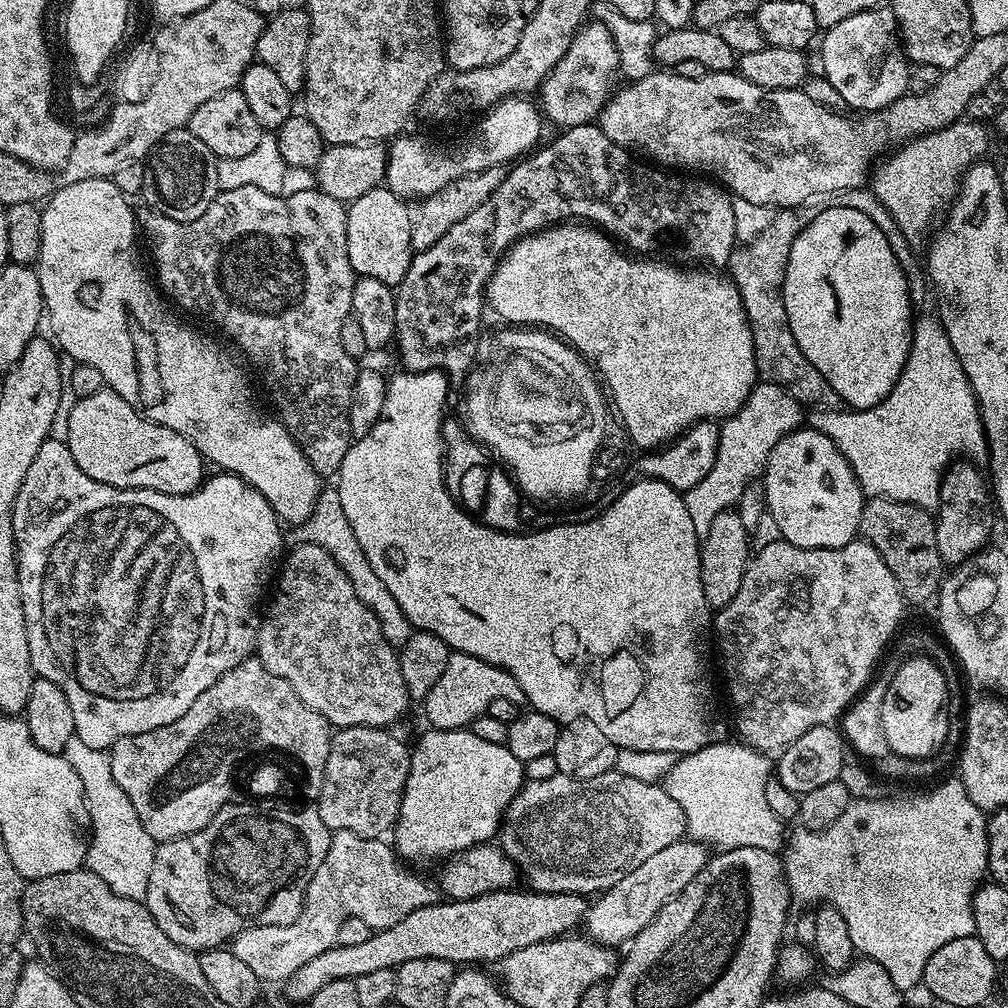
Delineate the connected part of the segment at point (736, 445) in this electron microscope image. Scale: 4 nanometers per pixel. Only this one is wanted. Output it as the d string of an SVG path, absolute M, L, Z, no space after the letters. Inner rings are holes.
M760 382L743 406L720 424L718 454L714 458L714 466L710 466L710 474L706 474L698 486L683 493L686 511L694 522L697 537L704 537L706 530L710 530L710 522L714 522L718 514L739 504L746 486L761 479L770 450L774 450L786 434L801 427L805 416L805 409L786 389L777 384Z

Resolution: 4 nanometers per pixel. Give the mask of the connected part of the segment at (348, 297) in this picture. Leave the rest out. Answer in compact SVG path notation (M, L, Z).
M238 186L238 190L220 191L214 198L214 202L206 206L206 214L190 222L178 222L174 218L166 218L161 212L144 210L144 213L142 211L139 213L138 224L142 229L143 239L145 236L149 246L152 247L152 260L156 263L154 279L160 291L181 313L189 312L189 314L184 313L189 317L201 316L202 319L209 320L214 327L221 328L226 335L232 336L233 342L248 355L247 363L249 365L252 363L260 371L260 376L268 387L268 396L276 407L275 415L280 423L298 441L317 474L322 478L328 478L328 476L335 477L339 473L342 458L346 458L348 447L354 443L350 430L350 398L354 394L358 364L350 358L350 354L346 354L346 349L342 346L342 322L346 322L346 318L352 311L352 295L358 277L352 271L350 254L346 250L348 210L345 201L330 198L330 194L312 186L302 189L301 192L291 192L283 196L275 196L266 194L266 190L258 190L258 186Z

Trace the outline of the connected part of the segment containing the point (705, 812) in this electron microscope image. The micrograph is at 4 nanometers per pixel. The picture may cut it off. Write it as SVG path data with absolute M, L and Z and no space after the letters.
M719 740L698 751L681 755L664 781L667 792L682 807L687 835L719 851L750 848L779 853L786 842L784 822L774 814L766 799L766 782L771 779L774 762L763 752L743 742Z

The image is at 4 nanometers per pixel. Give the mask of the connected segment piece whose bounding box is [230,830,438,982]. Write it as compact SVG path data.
M350 830L333 832L330 850L326 850L322 866L314 870L314 878L310 878L310 886L306 886L304 905L298 918L282 926L245 926L232 937L232 952L254 970L261 982L283 982L298 970L298 966L306 966L310 958L318 958L322 950L336 947L338 926L342 926L346 918L362 918L366 926L379 930L402 922L422 906L437 903L437 889L419 880L414 873L406 872L395 847L386 841L384 838L362 838L350 834Z

